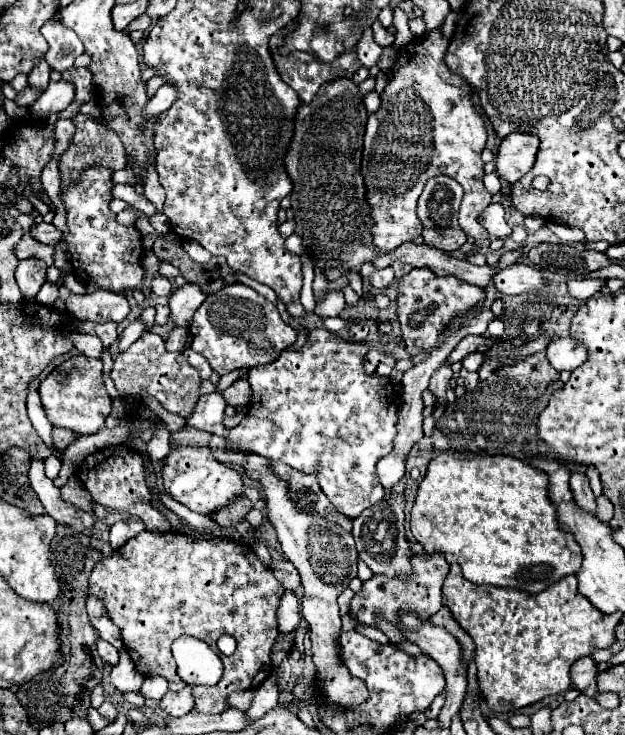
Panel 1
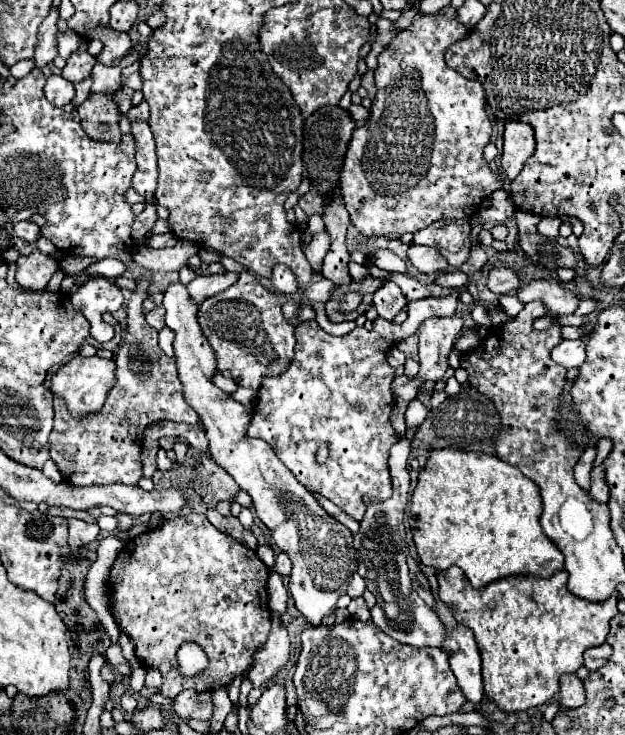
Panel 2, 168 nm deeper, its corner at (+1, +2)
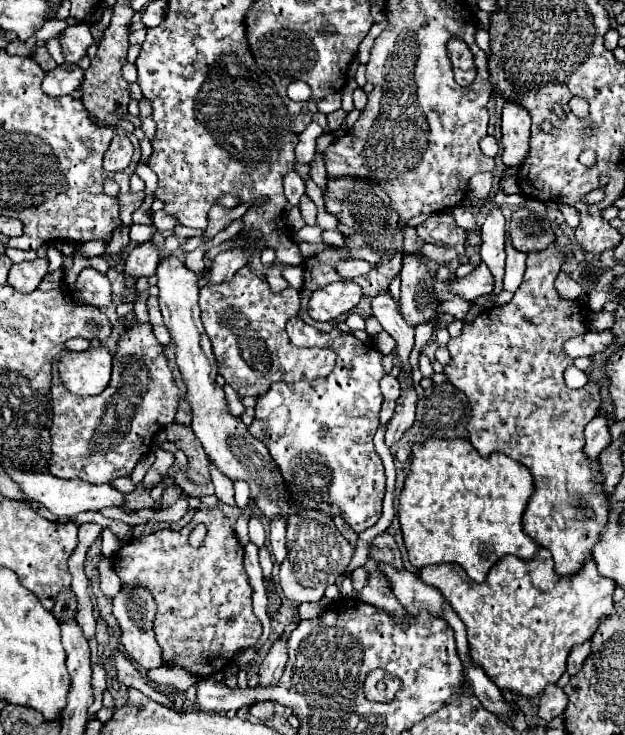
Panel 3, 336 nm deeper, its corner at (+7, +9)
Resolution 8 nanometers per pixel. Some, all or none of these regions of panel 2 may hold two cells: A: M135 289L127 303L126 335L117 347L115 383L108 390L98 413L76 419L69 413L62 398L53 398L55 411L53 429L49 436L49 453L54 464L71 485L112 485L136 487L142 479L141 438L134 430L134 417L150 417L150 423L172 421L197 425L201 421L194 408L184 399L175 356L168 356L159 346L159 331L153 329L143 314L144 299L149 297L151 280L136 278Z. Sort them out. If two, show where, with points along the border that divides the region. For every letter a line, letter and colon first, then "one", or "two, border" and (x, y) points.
A: one

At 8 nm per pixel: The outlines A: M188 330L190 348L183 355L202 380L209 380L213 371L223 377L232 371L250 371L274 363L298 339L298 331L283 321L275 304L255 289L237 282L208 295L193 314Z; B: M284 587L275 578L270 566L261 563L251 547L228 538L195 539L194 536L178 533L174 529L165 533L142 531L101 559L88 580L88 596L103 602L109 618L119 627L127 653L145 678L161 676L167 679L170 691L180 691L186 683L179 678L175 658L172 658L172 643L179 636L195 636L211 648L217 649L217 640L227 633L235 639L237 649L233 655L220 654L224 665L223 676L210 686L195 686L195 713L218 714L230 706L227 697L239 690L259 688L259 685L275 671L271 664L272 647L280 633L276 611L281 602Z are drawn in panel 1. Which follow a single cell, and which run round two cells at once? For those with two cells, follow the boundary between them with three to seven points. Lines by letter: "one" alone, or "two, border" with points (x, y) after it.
A: two, border (189, 348), (198, 352), (213, 370)
B: one

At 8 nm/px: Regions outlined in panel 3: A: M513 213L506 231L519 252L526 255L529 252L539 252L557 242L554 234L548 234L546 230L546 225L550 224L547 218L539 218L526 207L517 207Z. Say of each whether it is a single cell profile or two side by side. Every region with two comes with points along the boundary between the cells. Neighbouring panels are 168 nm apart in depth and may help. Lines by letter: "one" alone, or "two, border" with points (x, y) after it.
A: one

